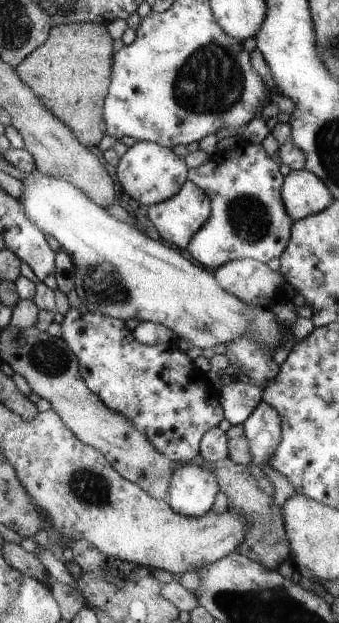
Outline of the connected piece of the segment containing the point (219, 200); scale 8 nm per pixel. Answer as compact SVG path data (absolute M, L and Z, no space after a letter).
M243 142L233 151L216 151L200 167L189 169L188 180L200 186L212 199L212 216L198 229L186 247L188 257L206 269L216 270L236 259L247 258L268 263L271 259L282 256L294 222L286 213L280 195L280 189L285 183L282 168L272 161L261 144Z

